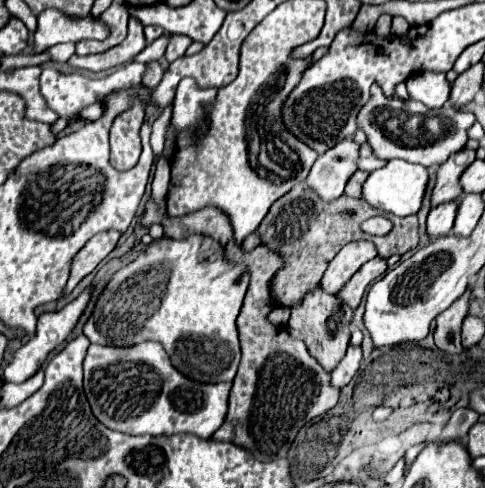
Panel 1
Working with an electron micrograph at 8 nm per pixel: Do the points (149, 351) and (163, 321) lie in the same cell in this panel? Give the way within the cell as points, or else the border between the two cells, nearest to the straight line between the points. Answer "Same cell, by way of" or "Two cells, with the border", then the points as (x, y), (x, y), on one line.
Two cells, with the border (91, 343), (125, 348), (144, 343), (145, 341), (156, 341), (164, 347), (176, 370), (189, 377), (190, 380), (202, 384), (223, 383)

